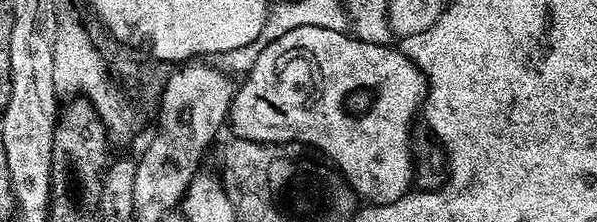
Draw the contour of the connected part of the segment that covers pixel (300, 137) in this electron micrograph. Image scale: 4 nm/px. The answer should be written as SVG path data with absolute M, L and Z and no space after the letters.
M291 28L291 32L280 32L274 42L269 42L265 47L256 51L253 65L248 67L244 75L245 83L236 87L233 95L233 107L229 110L228 125L233 125L232 133L239 138L246 138L252 142L303 142L306 147L315 148L325 146L337 162L341 162L341 170L349 174L353 182L358 199L364 200L371 206L386 206L395 200L399 200L404 194L410 193L414 185L413 169L414 161L410 150L410 133L415 125L415 119L425 104L425 93L429 91L429 85L425 82L423 72L410 60L396 45L381 45L379 43L365 43L354 37L349 32L331 32L331 28Z

